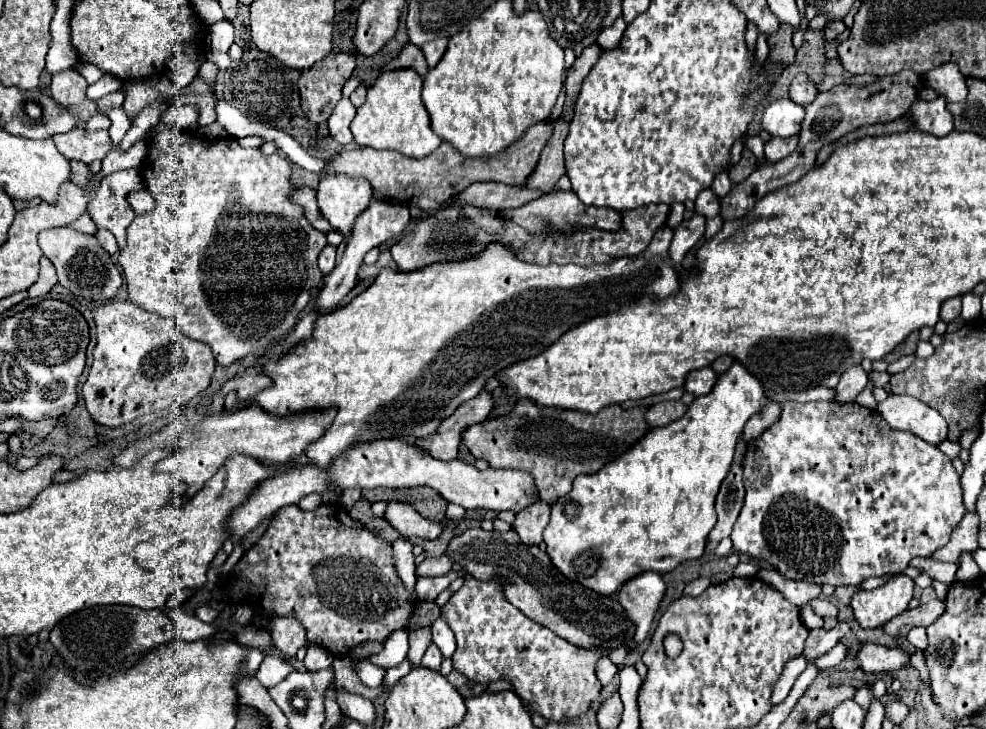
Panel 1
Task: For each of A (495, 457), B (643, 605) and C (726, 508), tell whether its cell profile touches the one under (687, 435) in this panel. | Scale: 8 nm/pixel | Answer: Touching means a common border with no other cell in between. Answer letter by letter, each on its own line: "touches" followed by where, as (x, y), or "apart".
A: touches (599, 469)
B: touches (638, 575)
C: touches (714, 503)

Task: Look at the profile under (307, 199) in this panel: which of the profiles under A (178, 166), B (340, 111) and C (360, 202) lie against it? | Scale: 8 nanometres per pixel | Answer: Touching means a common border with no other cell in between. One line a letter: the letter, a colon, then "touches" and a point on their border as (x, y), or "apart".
A: touches (304, 212)
B: apart
C: touches (322, 213)

